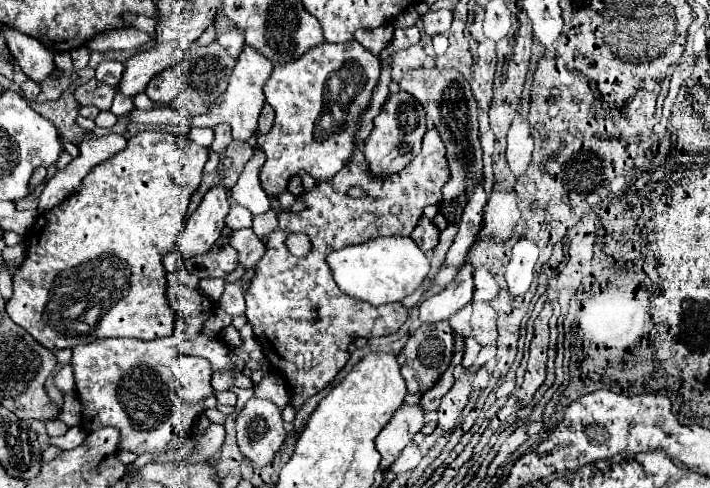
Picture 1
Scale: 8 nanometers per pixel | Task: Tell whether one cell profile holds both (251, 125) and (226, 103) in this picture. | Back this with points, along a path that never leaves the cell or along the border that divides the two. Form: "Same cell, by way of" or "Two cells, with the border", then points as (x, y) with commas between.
Same cell, by way of (246, 115)

